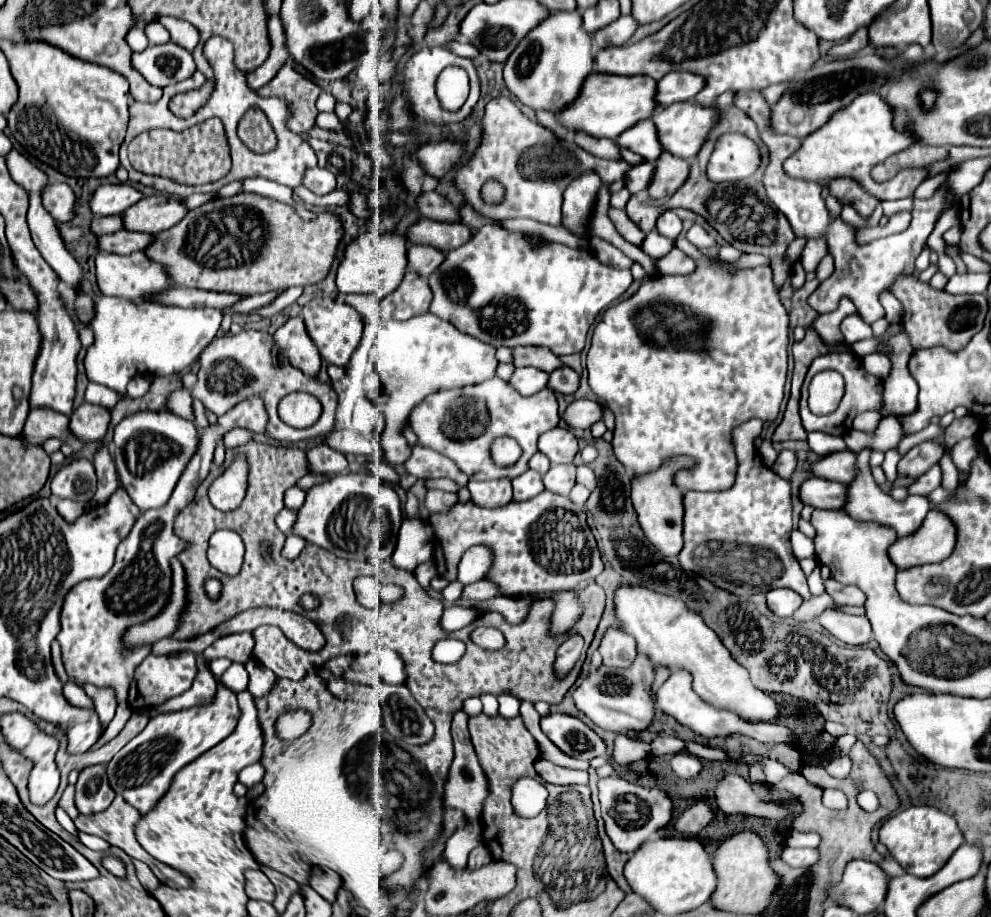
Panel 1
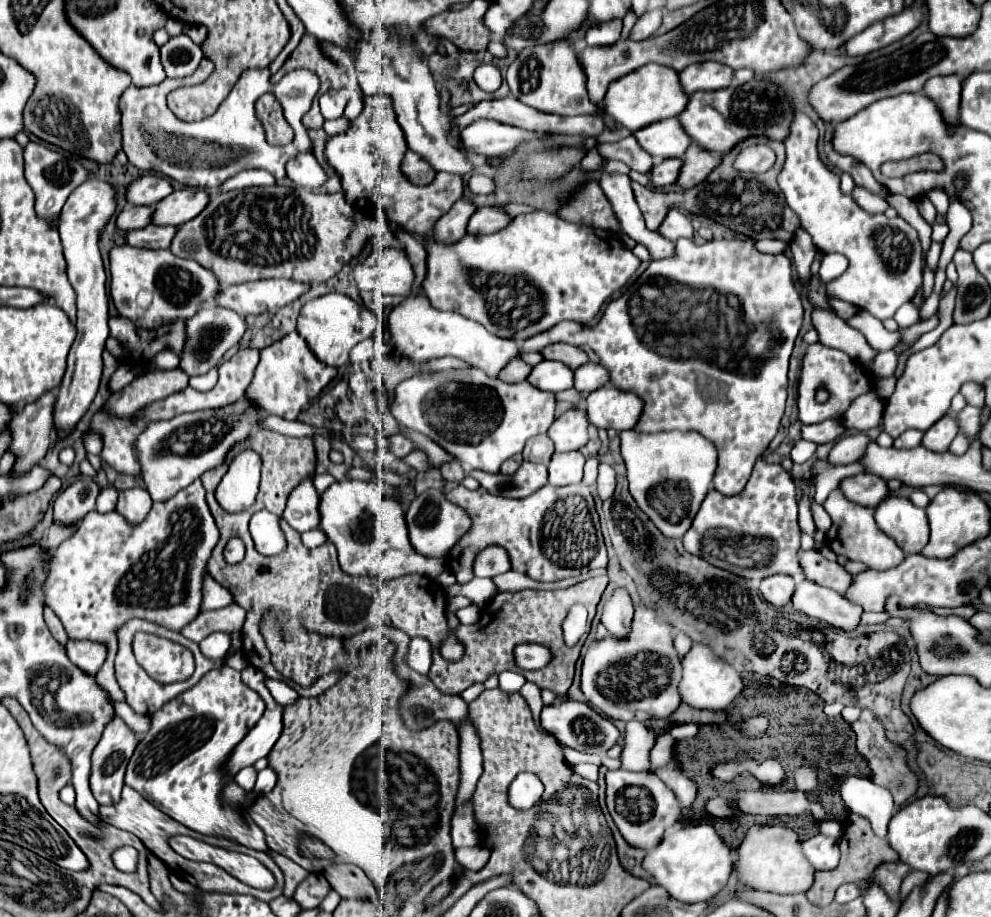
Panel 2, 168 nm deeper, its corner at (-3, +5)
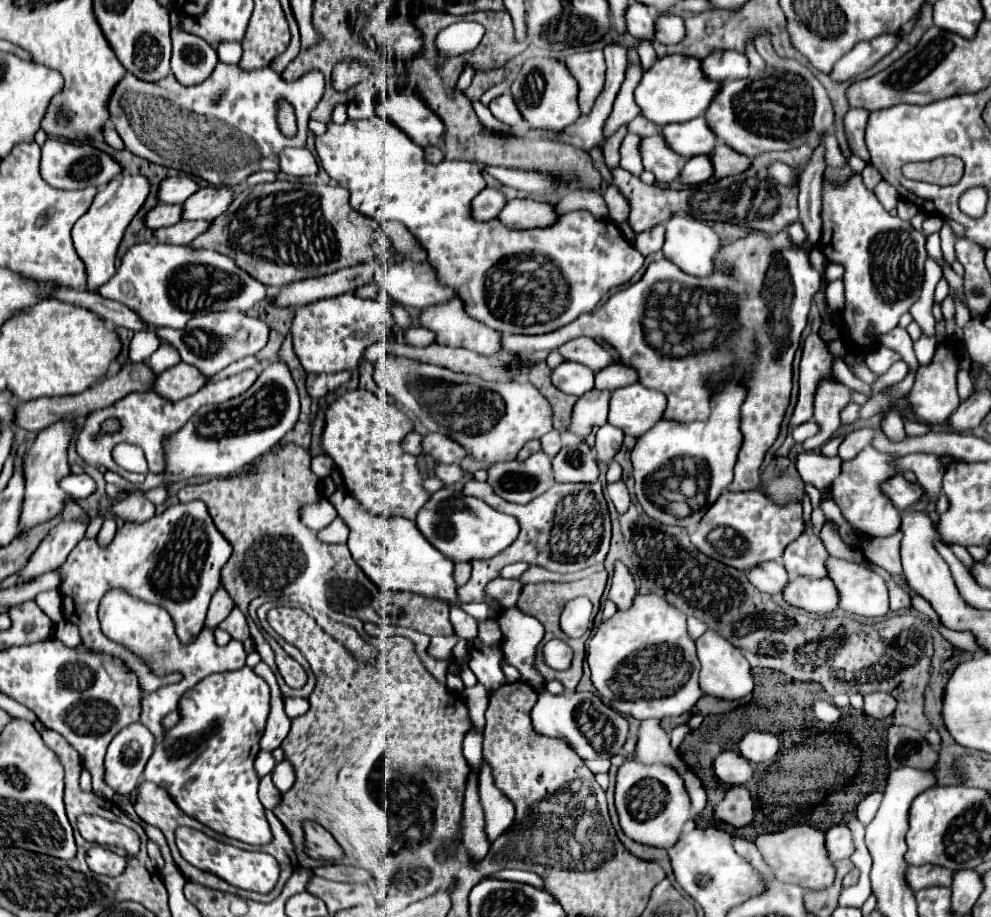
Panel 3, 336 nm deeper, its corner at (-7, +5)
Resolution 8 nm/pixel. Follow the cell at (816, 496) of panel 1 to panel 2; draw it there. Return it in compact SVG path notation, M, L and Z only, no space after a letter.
M873 473L849 477L841 481L839 487L845 491L847 499L853 499L855 503L861 503L865 507L877 507L881 501L885 501L893 493L887 487L887 481Z

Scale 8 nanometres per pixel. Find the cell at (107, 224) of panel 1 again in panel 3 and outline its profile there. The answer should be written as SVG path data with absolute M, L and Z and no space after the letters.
M159 203L151 211L145 213L145 227L149 229L159 229L159 227L169 227L175 225L181 219L181 205L165 205Z

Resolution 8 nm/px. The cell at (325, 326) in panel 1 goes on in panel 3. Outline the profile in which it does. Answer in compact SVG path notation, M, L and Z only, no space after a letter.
M343 293L331 299L321 299L297 311L291 327L293 347L303 369L313 373L351 371L359 365L365 349L383 341L385 325L393 323L389 307L373 299L361 299L353 293Z

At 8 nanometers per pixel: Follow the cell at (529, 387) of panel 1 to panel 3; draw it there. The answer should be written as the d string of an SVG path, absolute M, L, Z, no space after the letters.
M563 361L557 369L553 369L551 373L551 383L569 395L577 395L581 397L583 393L593 389L593 371L581 363L571 363L571 361Z

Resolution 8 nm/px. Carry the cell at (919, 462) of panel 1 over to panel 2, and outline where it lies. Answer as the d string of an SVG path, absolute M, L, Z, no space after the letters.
M945 415L931 429L925 431L921 445L927 449L933 449L933 451L947 451L957 433L959 433L957 419L953 415Z

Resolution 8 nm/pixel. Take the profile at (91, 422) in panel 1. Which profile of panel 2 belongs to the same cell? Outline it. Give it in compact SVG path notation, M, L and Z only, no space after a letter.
M159 369L145 375L137 375L133 383L113 393L113 397L103 407L115 415L131 417L141 407L161 401L185 387L187 387L187 375L181 369L171 369L171 371Z

